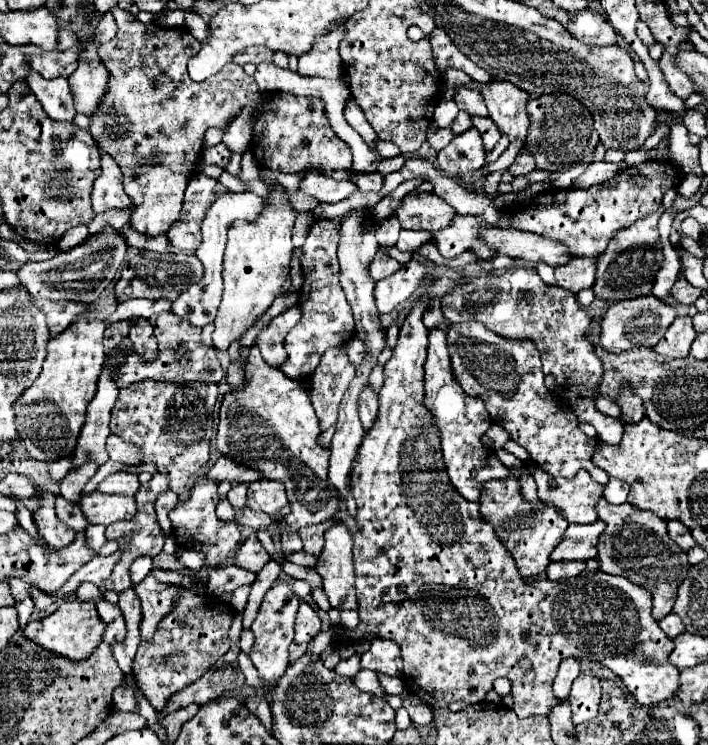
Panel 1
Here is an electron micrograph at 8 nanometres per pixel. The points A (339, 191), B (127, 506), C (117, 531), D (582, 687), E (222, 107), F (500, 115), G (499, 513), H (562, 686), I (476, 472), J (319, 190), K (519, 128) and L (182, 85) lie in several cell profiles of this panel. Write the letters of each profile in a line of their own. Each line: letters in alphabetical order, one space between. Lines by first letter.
A J
B
C
D
E L
F K
G
H
I

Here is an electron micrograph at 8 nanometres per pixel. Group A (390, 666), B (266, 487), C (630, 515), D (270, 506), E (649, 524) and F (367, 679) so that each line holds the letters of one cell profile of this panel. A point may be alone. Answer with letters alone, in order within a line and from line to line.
A
B D
C E
F

